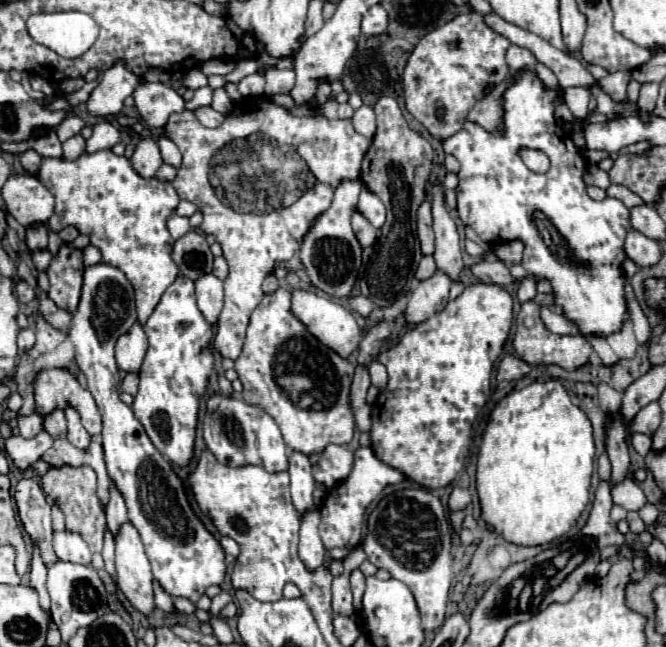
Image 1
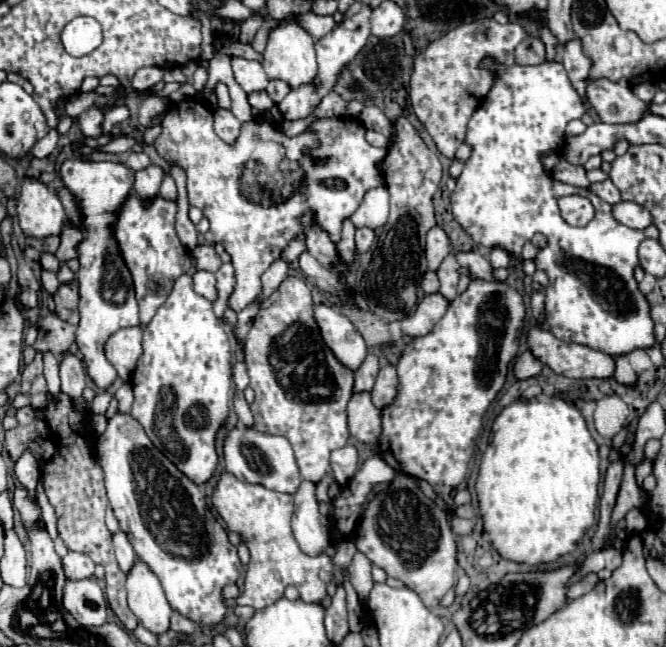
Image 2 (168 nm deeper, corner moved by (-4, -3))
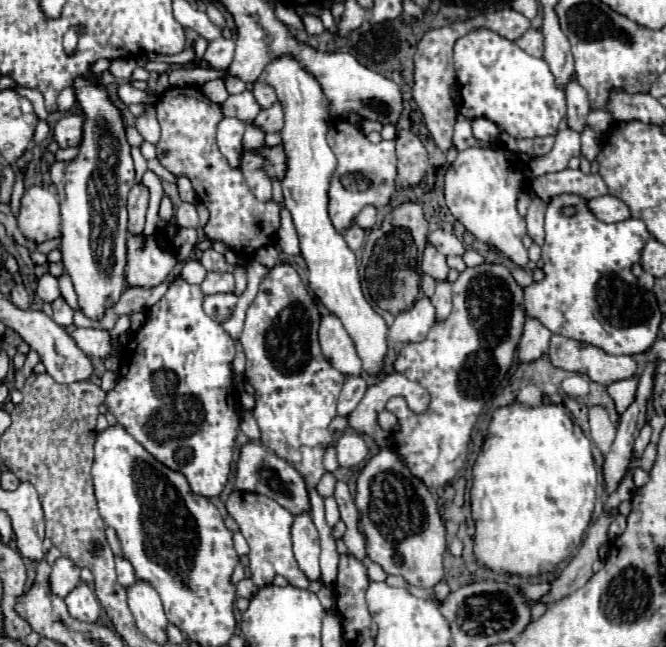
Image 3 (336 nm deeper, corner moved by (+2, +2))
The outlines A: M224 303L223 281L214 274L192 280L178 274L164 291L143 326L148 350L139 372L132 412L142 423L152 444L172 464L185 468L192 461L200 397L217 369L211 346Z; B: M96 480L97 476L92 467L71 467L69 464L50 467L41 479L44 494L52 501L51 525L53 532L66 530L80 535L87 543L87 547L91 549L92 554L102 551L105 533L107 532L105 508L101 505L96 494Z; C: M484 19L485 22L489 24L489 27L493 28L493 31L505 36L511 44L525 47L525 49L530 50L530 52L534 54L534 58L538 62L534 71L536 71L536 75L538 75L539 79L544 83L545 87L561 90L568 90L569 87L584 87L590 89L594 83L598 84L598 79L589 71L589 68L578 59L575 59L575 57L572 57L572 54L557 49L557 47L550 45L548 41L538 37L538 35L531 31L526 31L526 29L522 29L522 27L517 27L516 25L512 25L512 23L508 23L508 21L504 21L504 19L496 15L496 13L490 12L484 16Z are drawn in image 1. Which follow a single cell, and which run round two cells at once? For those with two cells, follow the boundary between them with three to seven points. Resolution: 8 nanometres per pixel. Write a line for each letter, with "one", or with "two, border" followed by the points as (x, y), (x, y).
A: two, border (194, 280), (194, 298), (197, 306), (203, 316), (215, 325)
B: two, border (52, 503), (63, 514), (65, 529)
C: two, border (538, 63), (541, 62), (553, 73), (561, 88)

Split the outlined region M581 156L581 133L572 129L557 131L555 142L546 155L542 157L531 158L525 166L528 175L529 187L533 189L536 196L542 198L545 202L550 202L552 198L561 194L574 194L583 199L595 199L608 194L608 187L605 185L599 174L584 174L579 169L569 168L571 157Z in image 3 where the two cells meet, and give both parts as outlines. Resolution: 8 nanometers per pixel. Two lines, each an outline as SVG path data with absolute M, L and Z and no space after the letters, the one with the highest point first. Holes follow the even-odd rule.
M569 128L558 130L549 152L542 157L531 158L525 166L528 179L567 169L571 157L576 156L581 156L581 133Z
M580 168L546 173L530 180L529 187L545 202L561 194L574 194L587 200L608 194L608 187L599 174L584 174Z

